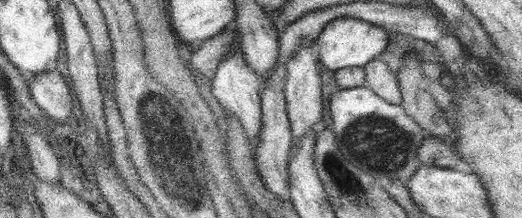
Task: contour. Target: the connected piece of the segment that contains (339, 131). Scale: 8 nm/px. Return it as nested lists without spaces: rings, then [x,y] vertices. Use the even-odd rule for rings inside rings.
[[[362,67],[340,68],[333,71],[337,89],[330,94],[329,120],[334,134],[333,141],[339,153],[349,164],[371,176],[384,189],[391,180],[406,183],[419,167],[417,150],[425,132],[413,122],[400,106],[389,104],[372,90],[362,86]]]

